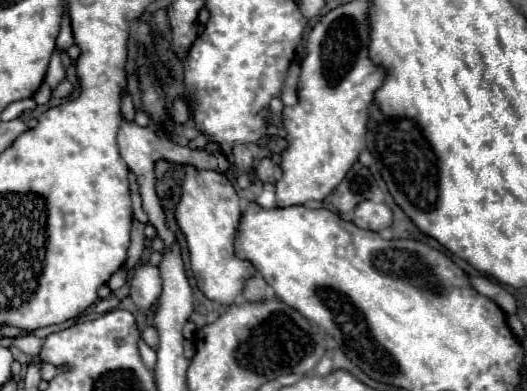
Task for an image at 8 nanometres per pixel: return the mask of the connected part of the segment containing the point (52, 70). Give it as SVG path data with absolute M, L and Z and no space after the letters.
M54 52L44 82L46 82L50 88L56 88L56 86L64 80L64 76L66 76L66 70L64 70L64 66L62 66L62 62L60 62L60 52Z

